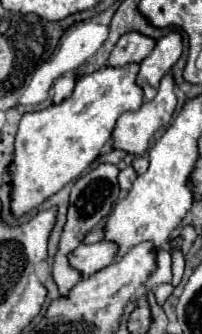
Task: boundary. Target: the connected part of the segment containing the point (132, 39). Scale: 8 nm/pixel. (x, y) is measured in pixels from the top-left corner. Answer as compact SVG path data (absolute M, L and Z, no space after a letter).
M128 31L124 33L116 47L112 49L110 53L110 59L108 59L108 65L112 67L122 67L122 65L128 65L128 63L140 63L144 57L148 57L148 53L154 49L156 41L138 33L138 31Z

